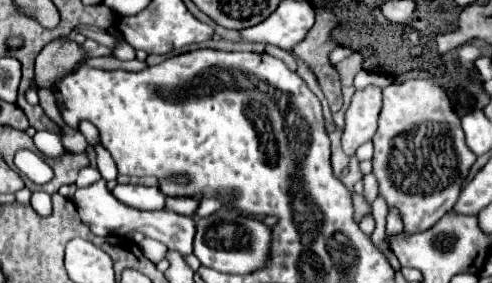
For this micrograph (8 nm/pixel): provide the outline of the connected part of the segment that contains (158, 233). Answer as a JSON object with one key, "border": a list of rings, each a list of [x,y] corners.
{"border":[[[101,178],[99,182],[87,186],[87,188],[79,188],[75,198],[73,198],[77,212],[81,216],[81,220],[89,226],[89,230],[95,236],[125,236],[127,232],[143,232],[145,236],[159,240],[161,244],[165,244],[169,250],[177,250],[183,256],[193,252],[193,234],[195,234],[195,222],[189,216],[181,216],[175,212],[167,212],[167,210],[155,210],[155,212],[145,212],[145,210],[137,210],[131,206],[125,206],[123,202],[119,202],[111,190],[107,188],[107,182]]]}

